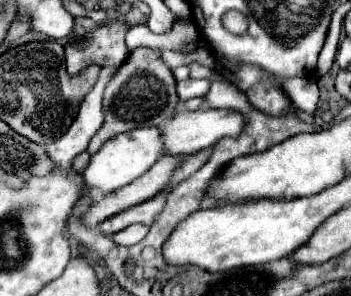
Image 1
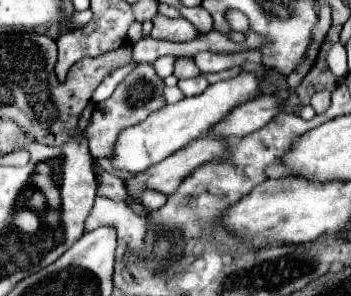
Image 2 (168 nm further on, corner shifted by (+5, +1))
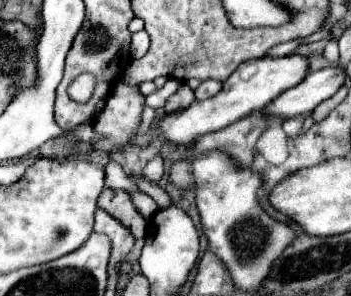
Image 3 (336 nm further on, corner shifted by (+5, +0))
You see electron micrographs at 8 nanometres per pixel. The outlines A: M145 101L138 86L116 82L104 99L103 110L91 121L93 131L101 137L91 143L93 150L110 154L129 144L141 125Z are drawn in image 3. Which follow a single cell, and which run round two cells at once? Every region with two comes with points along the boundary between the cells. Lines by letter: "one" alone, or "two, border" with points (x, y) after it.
A: one

